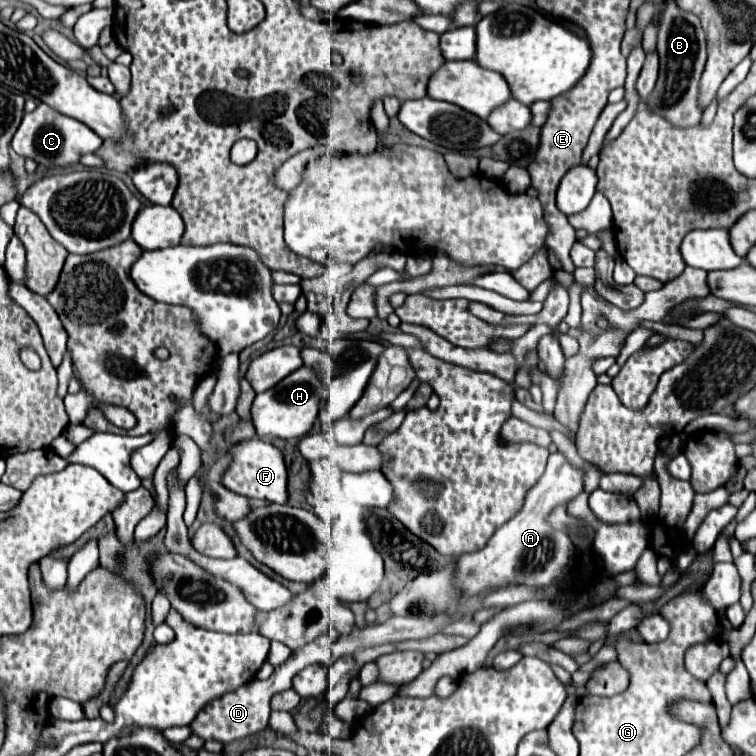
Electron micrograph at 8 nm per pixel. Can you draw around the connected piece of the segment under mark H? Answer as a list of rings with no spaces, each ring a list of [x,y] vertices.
[[[301,367],[289,377],[285,377],[277,387],[263,391],[255,397],[251,415],[253,415],[253,425],[257,431],[257,437],[281,437],[281,439],[293,439],[293,437],[303,437],[311,431],[315,419],[319,417],[321,405],[325,401],[325,387],[321,379],[309,369]]]

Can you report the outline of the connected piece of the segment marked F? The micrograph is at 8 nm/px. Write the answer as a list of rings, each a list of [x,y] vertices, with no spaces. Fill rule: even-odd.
[[[249,439],[245,443],[237,443],[233,449],[233,463],[227,467],[223,473],[223,485],[229,487],[231,491],[251,497],[251,499],[263,499],[271,503],[281,503],[285,505],[289,501],[287,493],[287,465],[283,459],[283,453],[261,439]],[[237,455],[237,457],[235,457]]]

